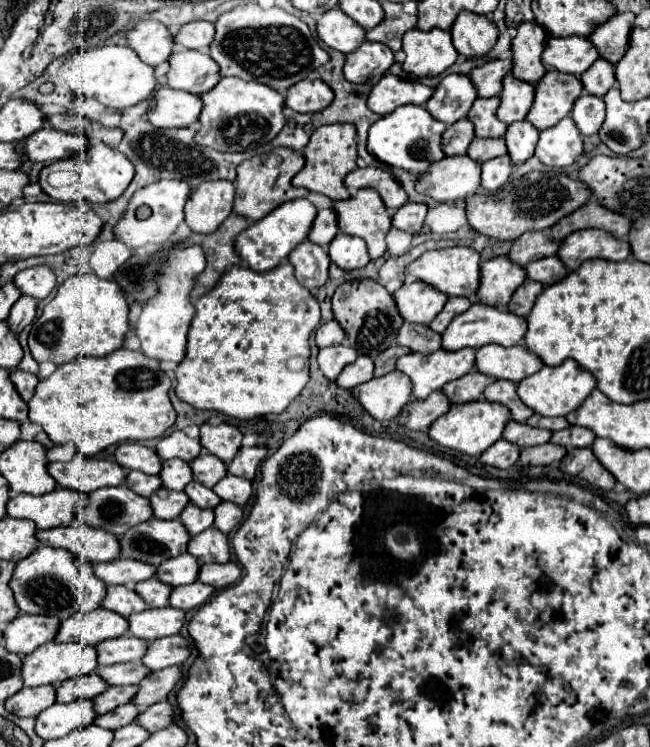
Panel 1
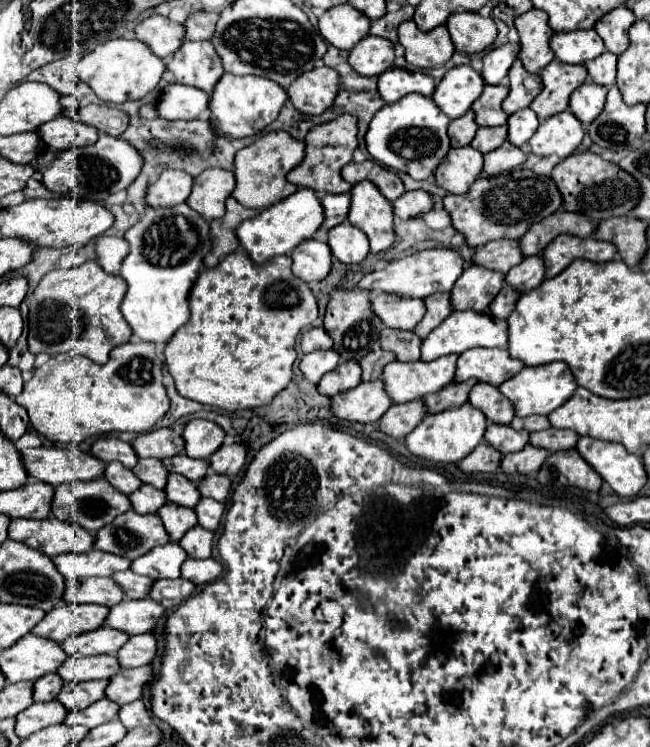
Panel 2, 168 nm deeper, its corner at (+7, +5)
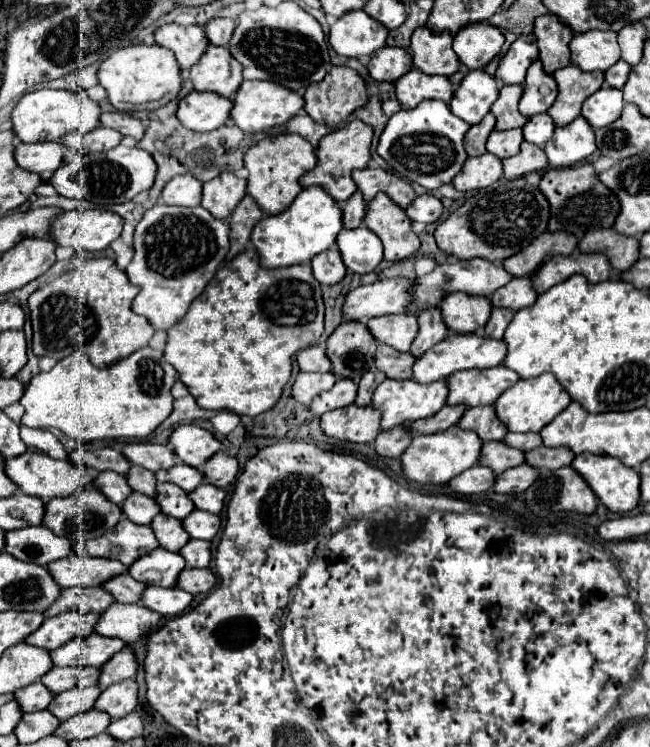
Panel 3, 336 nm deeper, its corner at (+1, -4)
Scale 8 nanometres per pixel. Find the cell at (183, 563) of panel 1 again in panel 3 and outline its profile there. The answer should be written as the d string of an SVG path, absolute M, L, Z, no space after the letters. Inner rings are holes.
M163 547L155 549L155 553L147 553L147 557L139 557L135 565L129 567L129 575L145 585L159 587L175 587L179 573L185 569L185 561L179 553L171 553Z

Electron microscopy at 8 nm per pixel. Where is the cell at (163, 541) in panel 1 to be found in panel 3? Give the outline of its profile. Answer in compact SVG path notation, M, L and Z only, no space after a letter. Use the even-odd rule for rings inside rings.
M123 517L119 521L119 525L115 525L115 529L109 529L107 533L103 533L103 537L99 537L95 541L73 544L73 551L77 555L117 559L129 567L141 555L145 555L157 547L159 547L159 543L157 543L153 529L149 529L145 525L135 525Z

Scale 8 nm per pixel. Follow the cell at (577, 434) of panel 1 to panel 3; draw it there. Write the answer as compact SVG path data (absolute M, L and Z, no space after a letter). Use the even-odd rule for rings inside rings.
M539 447L533 449L529 453L525 453L525 463L535 467L535 469L561 469L571 465L573 461L573 453L569 453L567 447L555 447L555 449L547 449L547 447Z

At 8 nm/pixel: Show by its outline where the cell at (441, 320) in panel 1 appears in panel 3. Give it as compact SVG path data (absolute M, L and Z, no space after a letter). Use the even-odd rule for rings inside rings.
M435 307L435 309L429 309L429 311L423 311L419 317L419 333L417 337L413 339L413 345L409 349L409 353L419 359L427 349L431 349L433 345L437 345L439 341L445 339L445 335L449 333L449 329L443 327L443 319L441 319L441 311Z

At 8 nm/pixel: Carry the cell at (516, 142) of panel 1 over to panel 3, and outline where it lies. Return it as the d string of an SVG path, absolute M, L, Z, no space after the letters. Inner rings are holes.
M539 113L539 115L531 117L523 127L525 139L539 147L543 147L545 141L553 137L553 131L555 131L555 123L551 121L551 117L547 113Z

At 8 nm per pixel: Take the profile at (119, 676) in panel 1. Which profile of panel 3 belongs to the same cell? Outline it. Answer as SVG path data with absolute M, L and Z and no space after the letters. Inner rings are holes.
M53 667L41 677L41 683L51 693L61 693L77 685L93 687L97 685L97 679L99 679L97 667Z

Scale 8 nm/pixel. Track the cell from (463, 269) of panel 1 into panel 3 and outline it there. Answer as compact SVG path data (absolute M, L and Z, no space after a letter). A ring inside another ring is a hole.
M379 279L371 285L361 285L347 293L343 303L343 317L347 321L367 321L379 315L405 313L411 279Z

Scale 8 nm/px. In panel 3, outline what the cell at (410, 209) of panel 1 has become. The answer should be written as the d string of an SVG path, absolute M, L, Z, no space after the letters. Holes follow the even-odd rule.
M429 193L417 197L411 203L411 207L407 209L409 219L411 221L421 221L421 223L435 223L441 217L441 213L443 213L443 203Z

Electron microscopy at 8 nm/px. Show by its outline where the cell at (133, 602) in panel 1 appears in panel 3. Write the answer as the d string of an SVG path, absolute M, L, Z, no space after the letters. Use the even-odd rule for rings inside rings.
M71 587L61 589L57 601L43 613L45 617L53 617L61 611L79 611L85 613L103 613L115 599L103 587Z

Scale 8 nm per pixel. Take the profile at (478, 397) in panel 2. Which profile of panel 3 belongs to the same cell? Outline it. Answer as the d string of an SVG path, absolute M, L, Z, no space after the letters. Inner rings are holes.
M491 405L485 407L471 407L459 419L461 429L475 431L483 441L503 441L507 429L495 417L495 409Z

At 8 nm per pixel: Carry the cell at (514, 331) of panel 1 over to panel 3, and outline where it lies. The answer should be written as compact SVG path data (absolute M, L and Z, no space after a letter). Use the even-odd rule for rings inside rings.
M449 333L441 343L437 343L435 347L431 347L427 353L423 353L415 365L413 365L413 379L417 383L433 383L439 379L449 377L455 371L463 371L463 369L487 369L487 367L495 367L499 363L503 363L507 353L507 347L503 345L503 341L495 341L483 335L457 335L457 333Z

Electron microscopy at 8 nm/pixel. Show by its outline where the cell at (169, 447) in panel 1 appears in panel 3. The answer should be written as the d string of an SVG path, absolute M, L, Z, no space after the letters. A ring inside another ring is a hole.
M127 443L123 445L121 453L127 457L129 463L145 467L149 471L159 469L171 469L177 459L169 445L157 445L157 443Z

